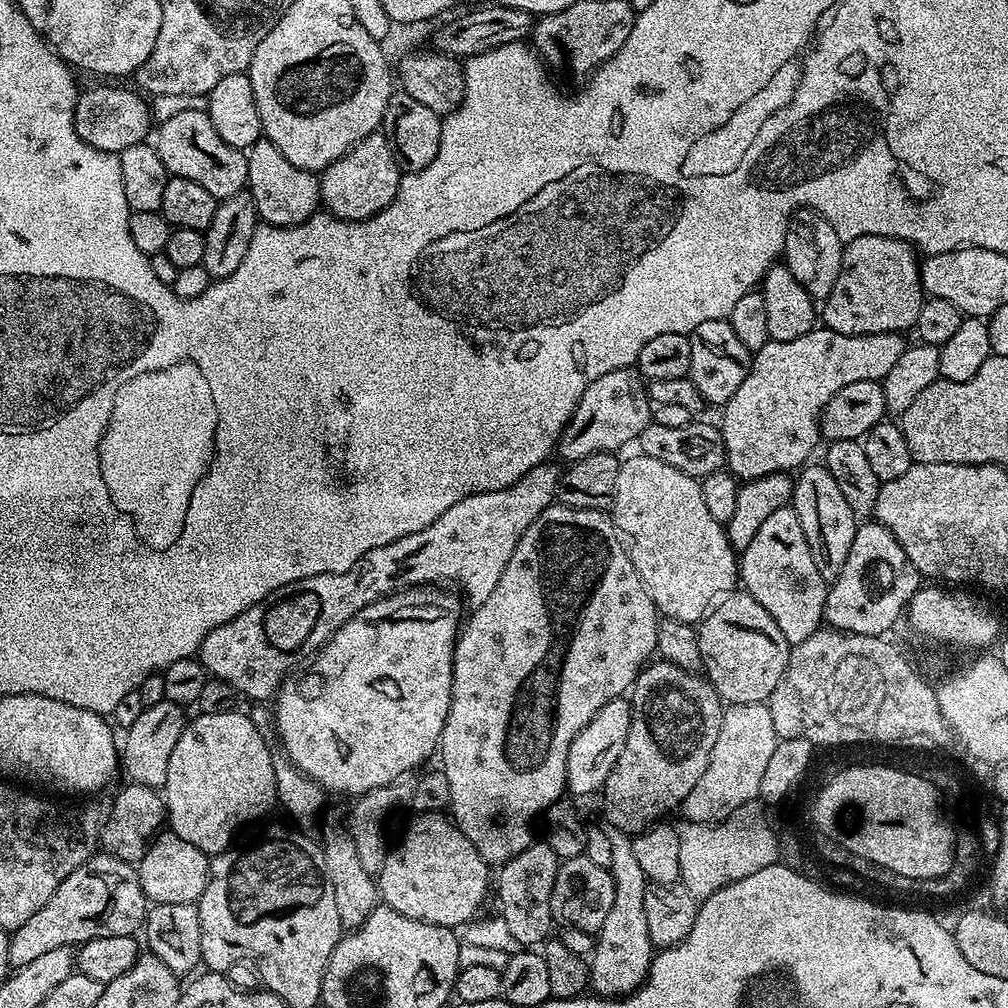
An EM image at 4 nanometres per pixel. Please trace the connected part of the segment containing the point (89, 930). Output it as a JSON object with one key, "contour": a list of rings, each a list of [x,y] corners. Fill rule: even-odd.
{"contour":[[[107,854],[89,858],[58,890],[54,898],[8,937],[8,962],[13,969],[36,961],[49,950],[67,944],[79,946],[103,936],[136,936],[143,929],[150,902],[144,896],[140,873],[133,865]]]}

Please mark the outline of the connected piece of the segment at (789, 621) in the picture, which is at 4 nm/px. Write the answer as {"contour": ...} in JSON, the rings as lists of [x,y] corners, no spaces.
{"contour":[[[791,506],[782,510],[774,510],[774,514],[770,514],[770,518],[766,518],[766,522],[762,522],[762,526],[758,529],[758,534],[754,534],[750,546],[746,546],[738,556],[738,580],[742,585],[743,591],[758,602],[758,606],[762,606],[762,610],[766,610],[766,614],[770,614],[770,618],[774,618],[774,622],[778,622],[778,630],[782,630],[782,638],[786,638],[788,645],[801,644],[806,642],[806,638],[810,638],[815,632],[821,631],[822,621],[824,620],[824,603],[828,597],[829,585],[822,578],[822,574],[818,574],[818,566],[814,566],[814,554],[810,554],[810,542],[806,542],[806,533],[802,531],[802,522],[798,522],[798,514]]]}

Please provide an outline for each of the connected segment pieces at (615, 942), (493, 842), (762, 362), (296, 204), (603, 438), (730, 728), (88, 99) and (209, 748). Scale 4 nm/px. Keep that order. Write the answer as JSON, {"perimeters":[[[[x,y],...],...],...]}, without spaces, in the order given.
{"perimeters":[[[[609,827],[607,833],[610,838],[610,871],[614,878],[614,906],[610,906],[610,914],[606,914],[606,922],[594,940],[590,957],[590,988],[597,996],[623,998],[644,985],[654,949],[650,930],[646,930],[646,881],[642,866],[634,855],[632,836],[613,827]]],[[[559,502],[542,510],[542,514],[538,514],[538,518],[530,522],[526,534],[522,534],[518,546],[514,546],[514,554],[510,554],[510,562],[506,562],[506,570],[502,570],[498,586],[494,586],[486,602],[475,605],[471,611],[472,617],[469,620],[467,617],[456,638],[452,667],[452,705],[446,718],[446,726],[440,735],[438,760],[440,756],[439,767],[450,784],[451,819],[462,830],[462,834],[470,838],[474,850],[485,862],[490,866],[503,866],[534,843],[532,819],[539,812],[540,815],[547,813],[548,807],[563,797],[560,795],[565,795],[568,782],[566,758],[570,754],[570,742],[574,742],[577,734],[588,725],[590,718],[594,718],[594,714],[598,714],[598,710],[602,710],[602,706],[606,706],[606,702],[624,696],[636,683],[637,674],[653,659],[656,652],[658,613],[642,578],[634,570],[625,541],[618,535],[615,523],[604,512],[568,508]]],[[[817,326],[812,331],[794,338],[790,342],[769,340],[752,357],[752,365],[742,386],[728,403],[723,405],[724,417],[718,420],[718,427],[724,439],[724,458],[727,471],[740,482],[763,480],[766,476],[779,476],[791,473],[813,459],[812,451],[816,443],[821,443],[820,415],[824,407],[850,382],[867,380],[883,381],[894,362],[902,358],[906,347],[905,337],[899,332],[874,334],[873,336],[847,336],[834,330]]],[[[266,138],[254,142],[252,147],[247,149],[246,155],[248,157],[246,188],[252,194],[257,217],[263,223],[273,224],[279,228],[294,228],[297,224],[317,215],[322,201],[320,181],[313,173],[294,166],[292,162],[286,162],[282,150],[278,150],[278,146],[274,146],[274,142]]],[[[635,367],[610,370],[586,386],[570,422],[560,436],[558,456],[564,462],[575,462],[599,452],[619,453],[628,443],[639,441],[642,430],[653,423],[654,408],[648,399],[648,389]]],[[[767,703],[728,704],[714,750],[710,750],[710,762],[702,778],[698,778],[694,790],[690,790],[684,799],[683,819],[690,823],[717,825],[731,818],[742,805],[755,801],[760,795],[762,774],[770,763],[777,743],[774,721],[770,719]]],[[[88,88],[77,95],[74,126],[82,142],[94,146],[94,150],[119,154],[126,146],[143,144],[149,139],[154,128],[149,101],[139,91],[129,88]]],[[[233,710],[226,714],[196,714],[192,720],[185,723],[182,730],[182,738],[178,738],[178,743],[174,746],[174,754],[170,754],[170,766],[166,769],[166,782],[162,789],[164,797],[164,811],[166,813],[166,824],[171,835],[182,838],[182,842],[190,842],[190,846],[198,846],[198,850],[209,854],[219,854],[227,852],[233,847],[236,831],[247,826],[251,820],[256,820],[259,816],[267,814],[276,804],[276,779],[274,778],[274,762],[272,761],[273,749],[268,749],[265,733],[259,732],[254,726],[251,715],[240,713],[240,710]]]]}

